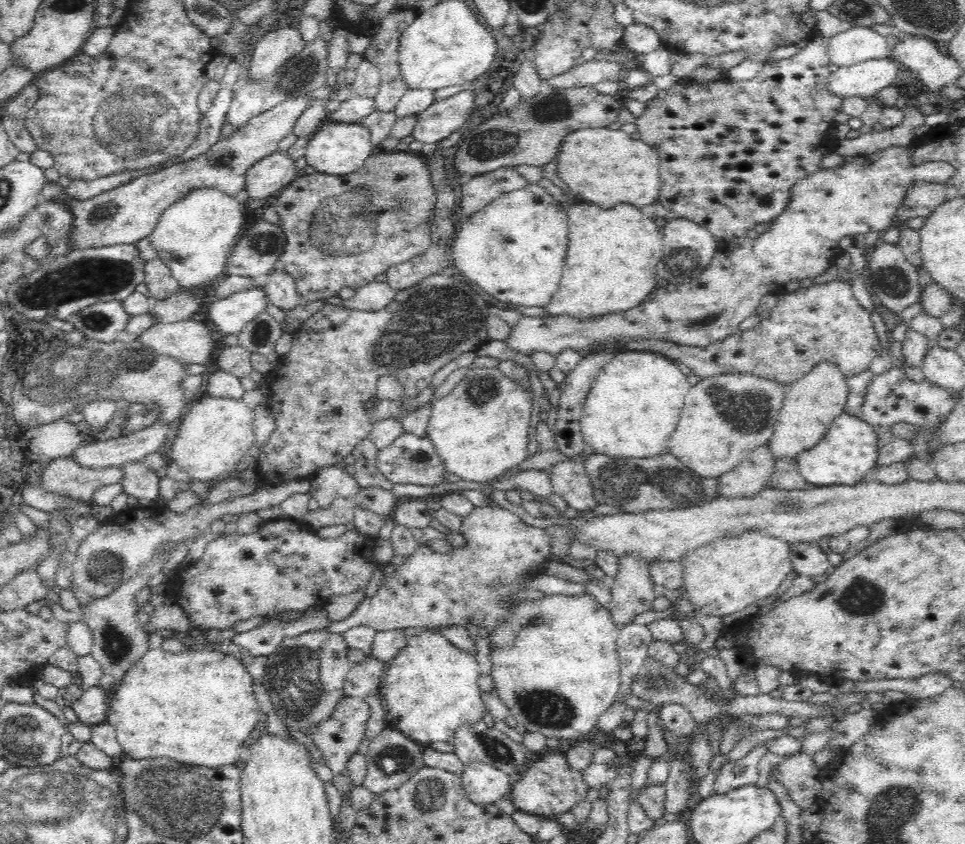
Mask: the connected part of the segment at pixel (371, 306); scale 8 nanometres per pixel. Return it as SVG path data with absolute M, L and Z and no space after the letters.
M370 282L366 286L356 289L355 296L343 300L342 305L352 310L366 311L382 310L390 302L394 302L397 292L387 282Z

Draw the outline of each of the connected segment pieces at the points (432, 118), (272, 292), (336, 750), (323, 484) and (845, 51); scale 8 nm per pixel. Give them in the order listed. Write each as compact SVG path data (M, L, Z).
M466 88L453 96L437 99L416 115L412 135L416 141L436 145L450 134L463 131L477 105L474 88Z
M280 265L265 277L264 282L263 290L267 293L266 298L282 310L292 310L294 306L306 302L305 298L298 293L292 276L289 276L288 272L284 271Z
M345 697L326 722L322 722L316 728L310 728L303 733L308 735L312 739L312 743L320 749L322 753L320 756L326 760L326 765L334 774L333 783L335 787L342 793L342 796L346 795L348 801L350 801L349 792L355 786L352 784L350 773L348 773L347 763L352 756L357 754L358 746L366 736L364 732L366 732L368 720L370 720L370 706L366 704L365 700Z
M335 465L320 468L310 477L311 496L314 496L316 502L319 502L319 508L328 508L336 498L351 498L361 490L356 477L350 475L345 469L338 468Z
M851 27L826 40L831 64L848 66L889 56L887 38L871 27Z

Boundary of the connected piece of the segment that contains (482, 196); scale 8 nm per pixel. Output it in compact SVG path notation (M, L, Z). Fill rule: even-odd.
M500 168L466 179L458 188L462 195L460 214L462 218L473 216L506 192L522 189L528 184L528 180L520 176L515 168Z

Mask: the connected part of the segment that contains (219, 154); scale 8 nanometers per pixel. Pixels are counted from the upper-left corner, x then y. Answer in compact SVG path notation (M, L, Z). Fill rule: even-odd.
M312 94L286 99L284 102L274 106L274 108L270 108L270 110L258 116L254 116L254 118L250 118L244 128L238 128L228 139L222 138L217 144L214 144L206 154L202 154L194 158L194 160L174 164L159 172L140 176L119 188L114 188L109 192L104 192L88 200L74 200L74 198L67 194L67 190L59 186L59 184L47 182L37 200L38 205L46 203L46 200L56 200L70 209L70 213L74 215L74 220L72 220L71 245L69 246L70 251L78 249L86 250L86 248L102 248L116 244L136 244L139 240L150 236L150 232L157 228L162 214L167 209L170 209L172 204L179 202L178 200L182 200L182 198L188 196L188 194L194 190L204 189L205 187L214 188L226 193L226 195L230 197L236 197L244 193L246 189L245 175L249 172L249 169L252 169L254 164L260 160L266 159L278 151L280 141L284 140L288 134L293 133L294 124L296 124L298 117L302 116L302 112L304 112L306 108L312 106L310 97L311 100L315 100Z

